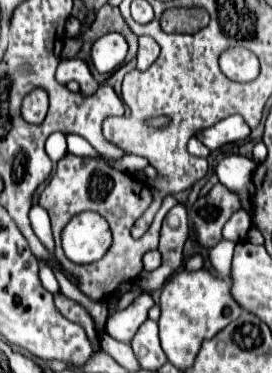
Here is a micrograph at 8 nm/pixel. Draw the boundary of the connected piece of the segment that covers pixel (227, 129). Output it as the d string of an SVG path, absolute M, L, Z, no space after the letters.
M234 114L234 116L228 116L224 120L220 120L218 124L206 128L206 130L200 130L196 134L196 138L210 150L216 150L228 142L238 142L238 140L244 140L246 136L250 134L250 128L248 124L244 122L244 118L240 114Z

